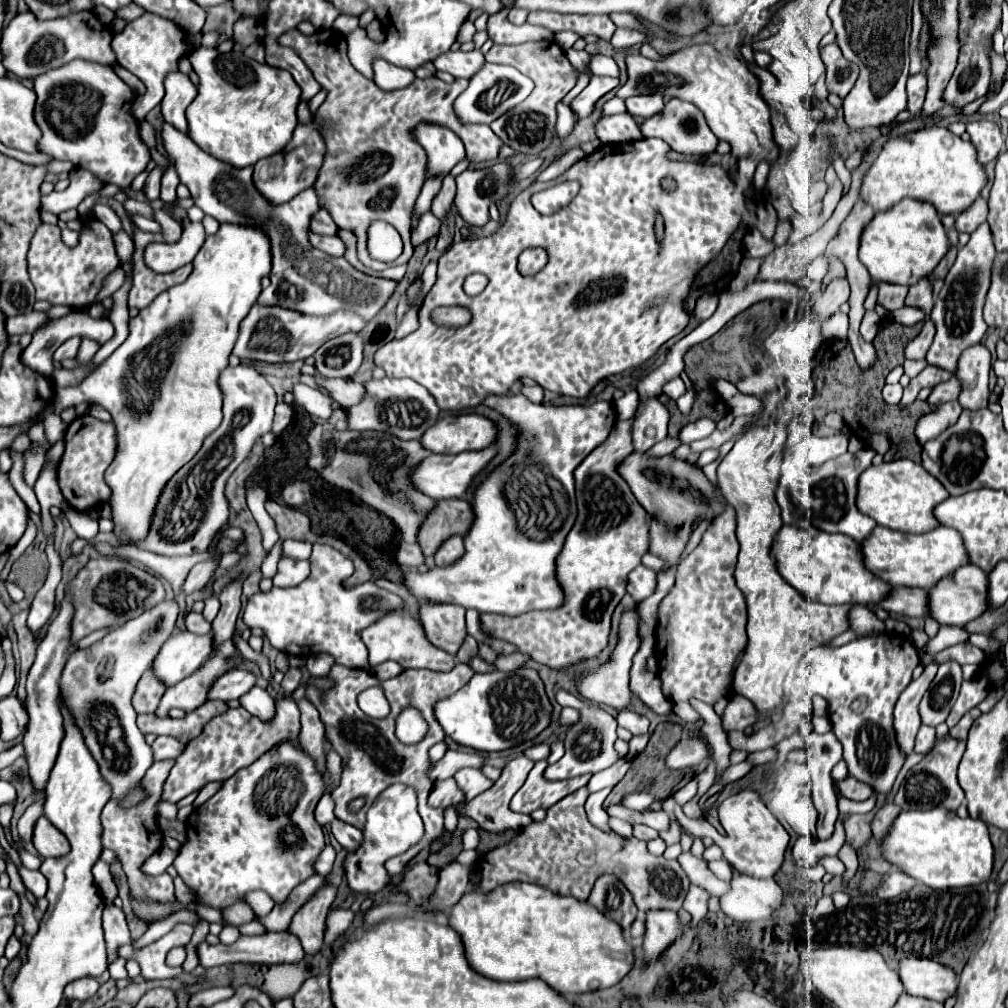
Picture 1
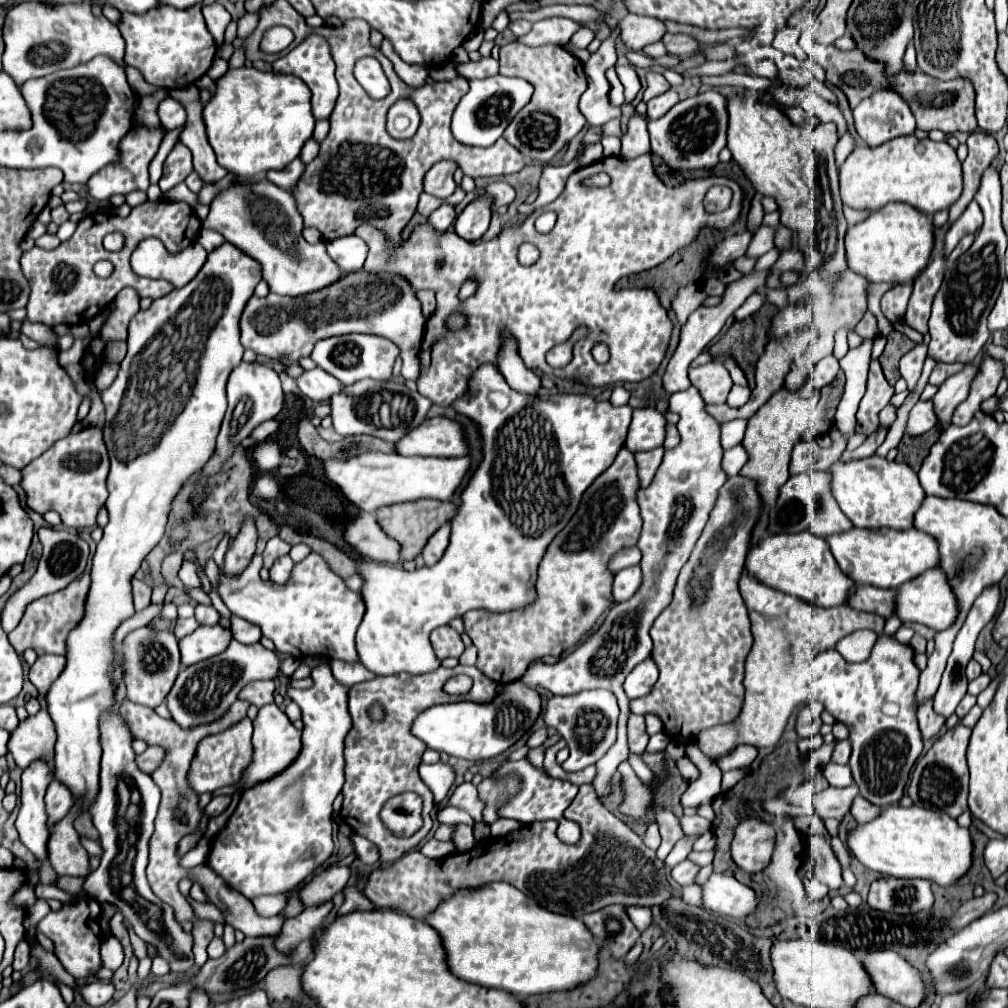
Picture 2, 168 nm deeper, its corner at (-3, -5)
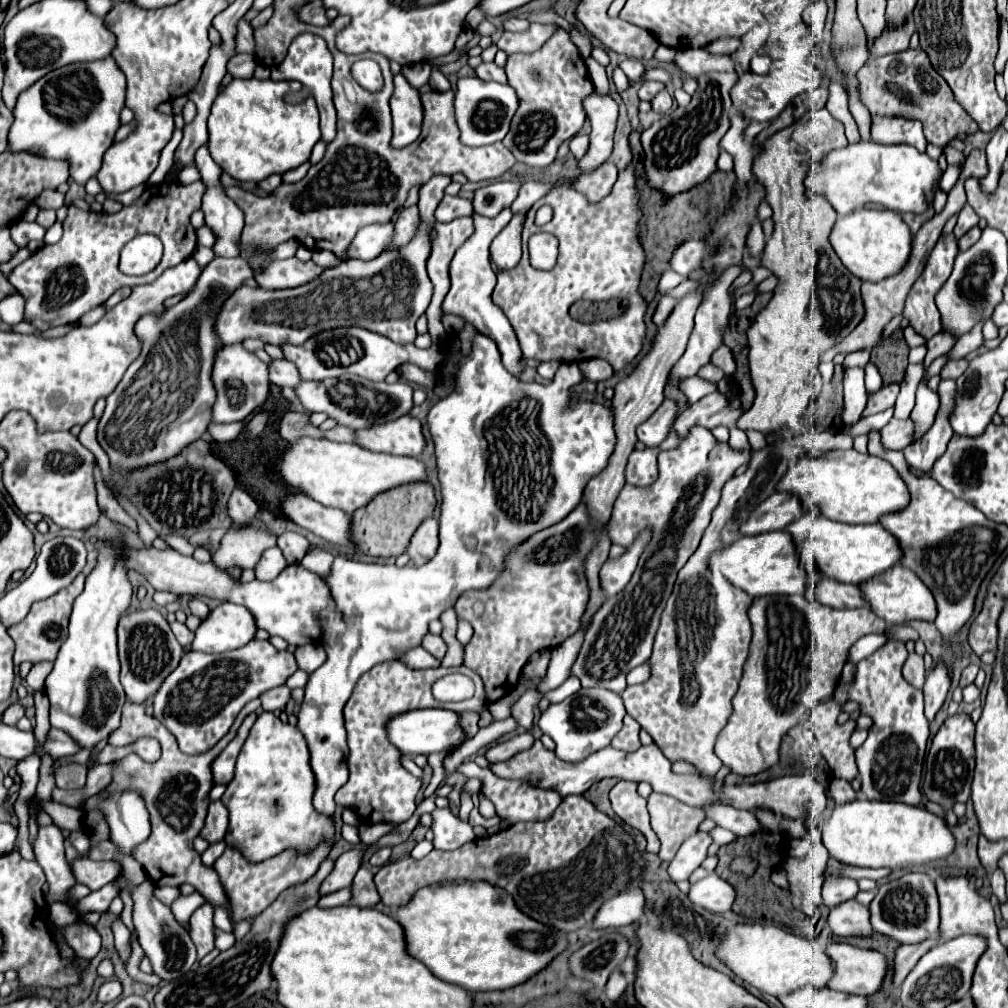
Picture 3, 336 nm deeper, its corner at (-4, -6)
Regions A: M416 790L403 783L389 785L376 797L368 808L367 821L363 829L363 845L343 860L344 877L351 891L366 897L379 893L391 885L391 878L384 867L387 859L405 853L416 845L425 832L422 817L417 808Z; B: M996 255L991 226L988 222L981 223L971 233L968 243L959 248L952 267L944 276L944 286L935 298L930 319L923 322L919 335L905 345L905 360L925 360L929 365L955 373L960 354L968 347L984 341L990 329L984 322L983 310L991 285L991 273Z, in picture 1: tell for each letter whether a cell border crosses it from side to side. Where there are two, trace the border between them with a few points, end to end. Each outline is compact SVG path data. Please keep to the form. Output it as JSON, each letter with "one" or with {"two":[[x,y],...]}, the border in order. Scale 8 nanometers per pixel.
{"A":"one","B":{"two":[[930,318],[935,330],[931,345],[924,355],[925,359]]}}

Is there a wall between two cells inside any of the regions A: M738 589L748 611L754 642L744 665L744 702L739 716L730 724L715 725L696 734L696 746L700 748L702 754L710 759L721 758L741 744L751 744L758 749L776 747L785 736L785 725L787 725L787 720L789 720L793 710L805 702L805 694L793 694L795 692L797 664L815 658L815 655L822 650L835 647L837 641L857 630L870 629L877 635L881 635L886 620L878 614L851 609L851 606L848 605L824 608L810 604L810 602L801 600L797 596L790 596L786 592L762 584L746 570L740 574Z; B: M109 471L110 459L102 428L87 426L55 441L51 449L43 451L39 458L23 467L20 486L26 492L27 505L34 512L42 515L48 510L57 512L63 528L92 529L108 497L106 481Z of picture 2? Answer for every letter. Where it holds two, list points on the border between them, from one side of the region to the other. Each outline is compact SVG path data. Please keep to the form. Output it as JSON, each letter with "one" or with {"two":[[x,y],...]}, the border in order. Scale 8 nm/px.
{"A":"one","B":"one"}

